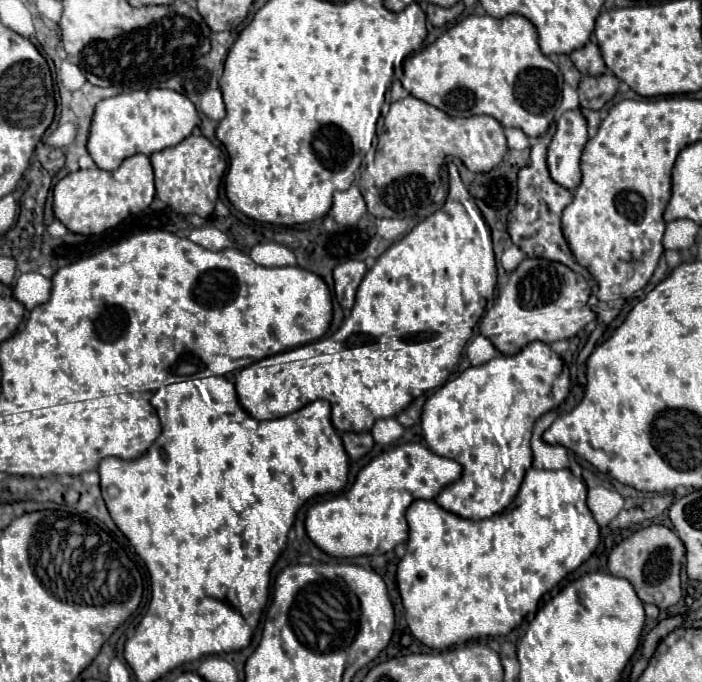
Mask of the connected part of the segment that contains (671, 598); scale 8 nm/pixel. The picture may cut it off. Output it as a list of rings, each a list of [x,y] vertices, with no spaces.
[[[650,525],[620,541],[608,555],[608,571],[616,577],[628,579],[642,603],[652,603],[658,609],[668,609],[682,597],[680,565],[684,559],[684,545],[672,529]]]

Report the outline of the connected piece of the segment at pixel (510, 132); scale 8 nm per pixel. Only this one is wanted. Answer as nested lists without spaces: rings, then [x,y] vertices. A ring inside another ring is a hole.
[[[506,129],[506,139],[508,139],[508,147],[518,149],[518,151],[528,149],[528,147],[534,145],[534,141],[520,129]]]

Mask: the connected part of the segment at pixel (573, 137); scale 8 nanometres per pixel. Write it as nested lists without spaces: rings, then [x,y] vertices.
[[[570,109],[560,117],[560,127],[548,147],[548,169],[556,183],[570,191],[580,185],[580,157],[588,143],[588,121],[582,111]]]

